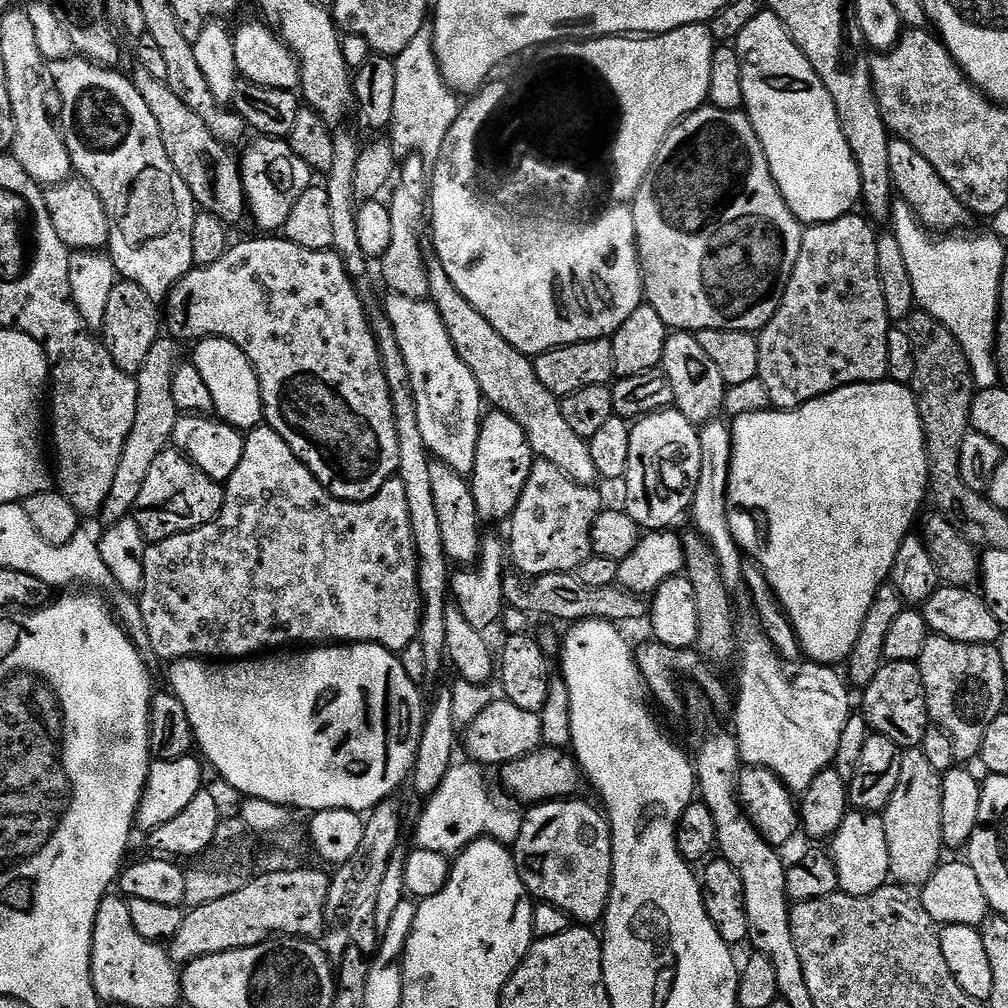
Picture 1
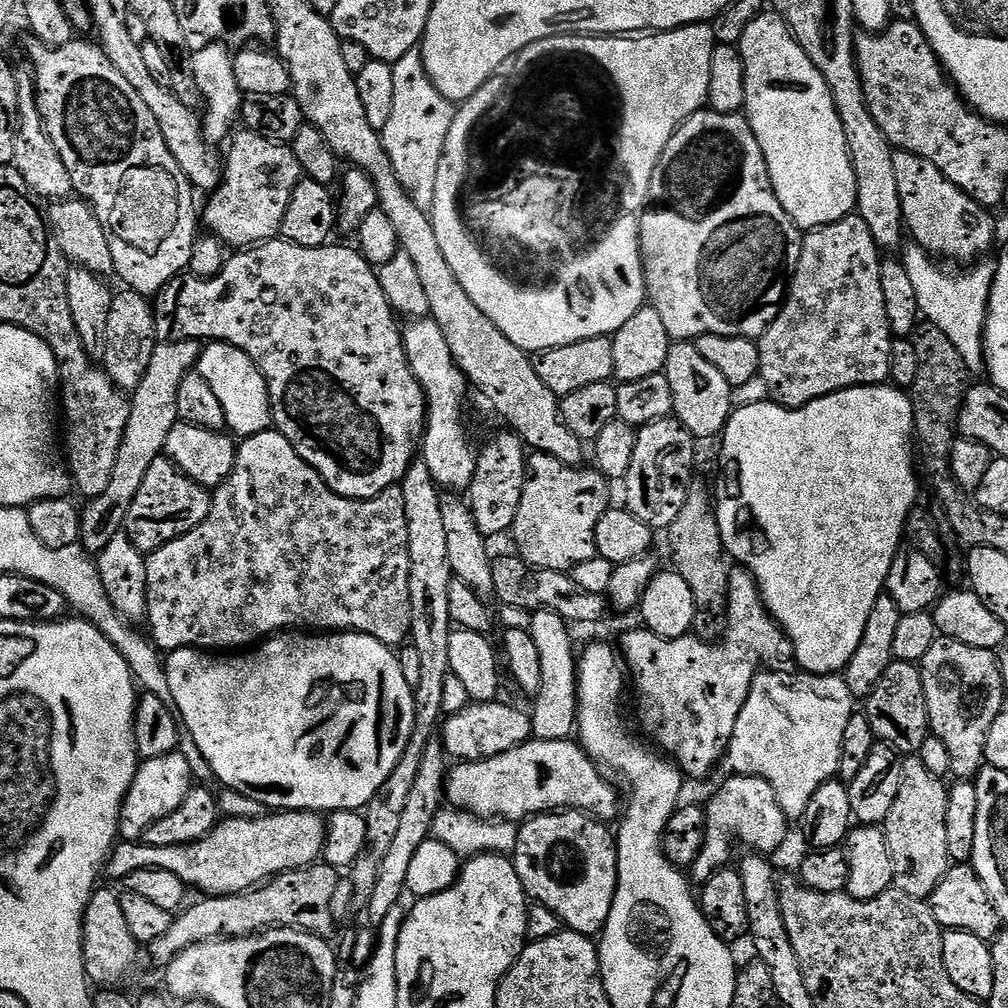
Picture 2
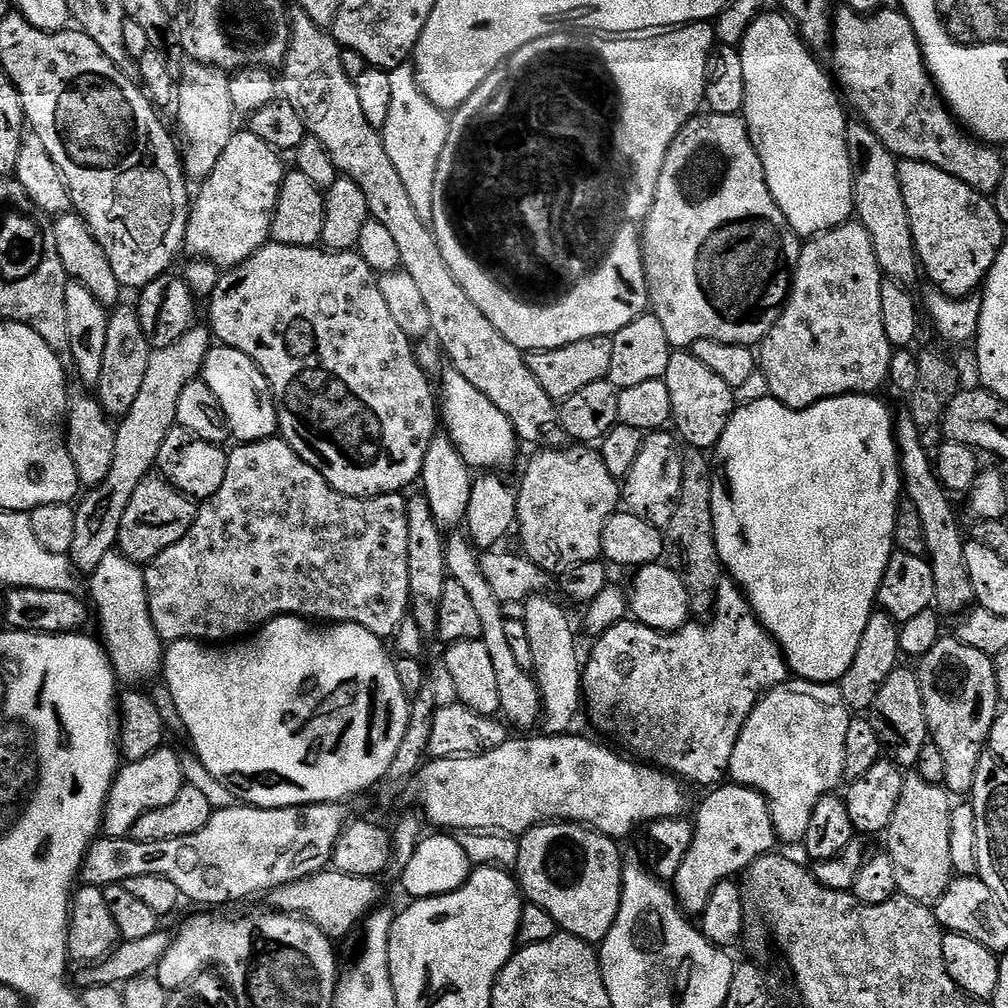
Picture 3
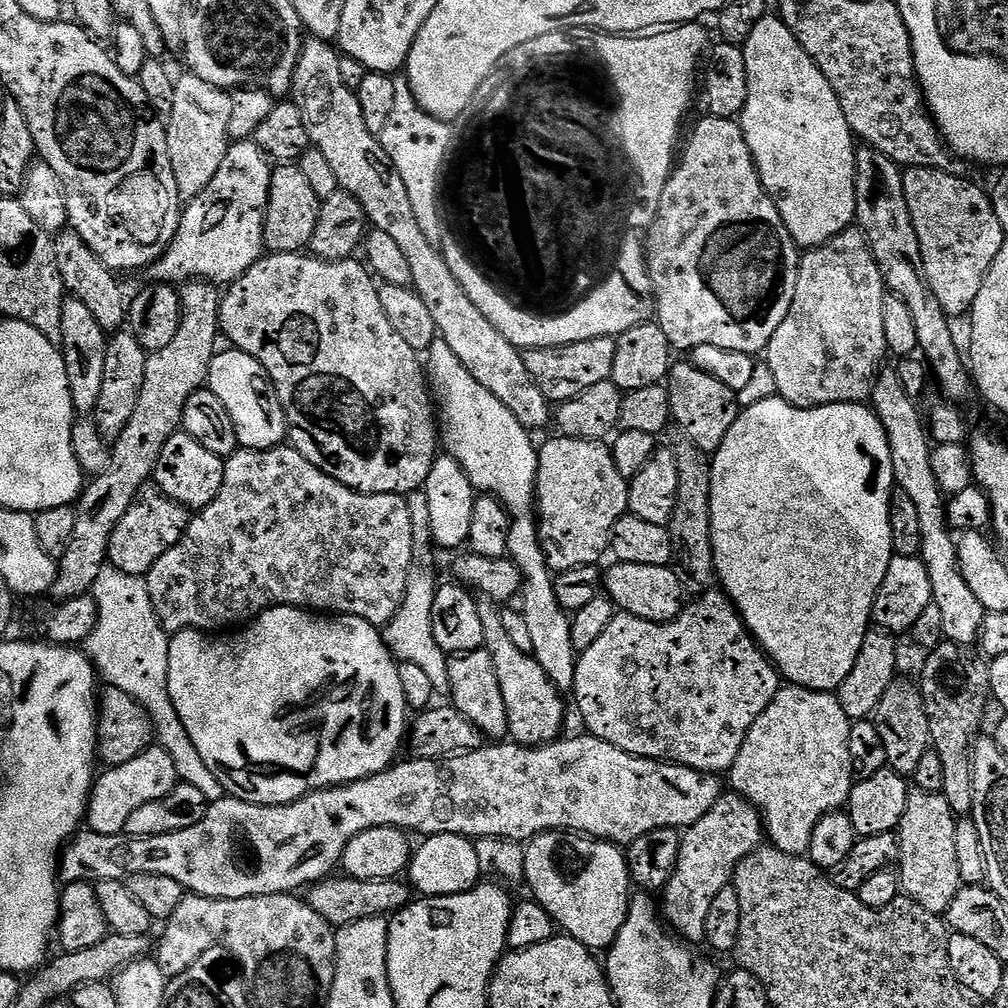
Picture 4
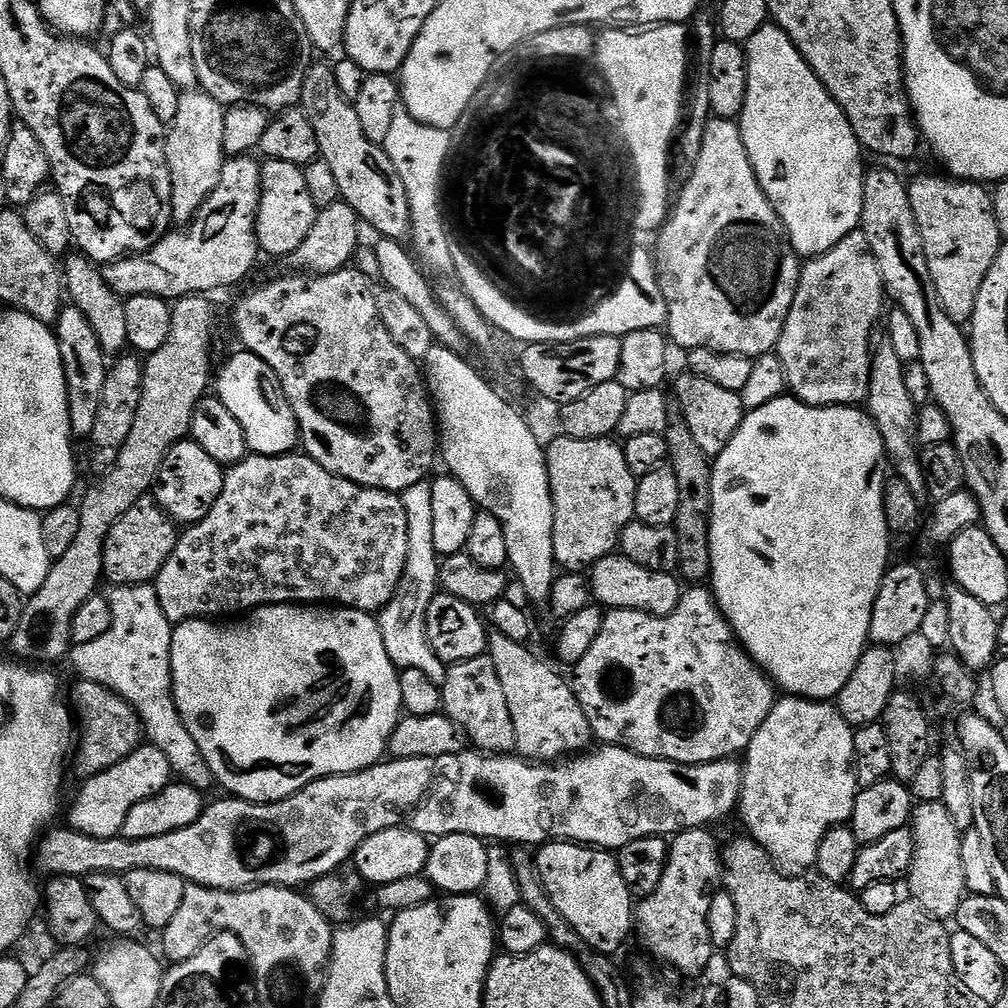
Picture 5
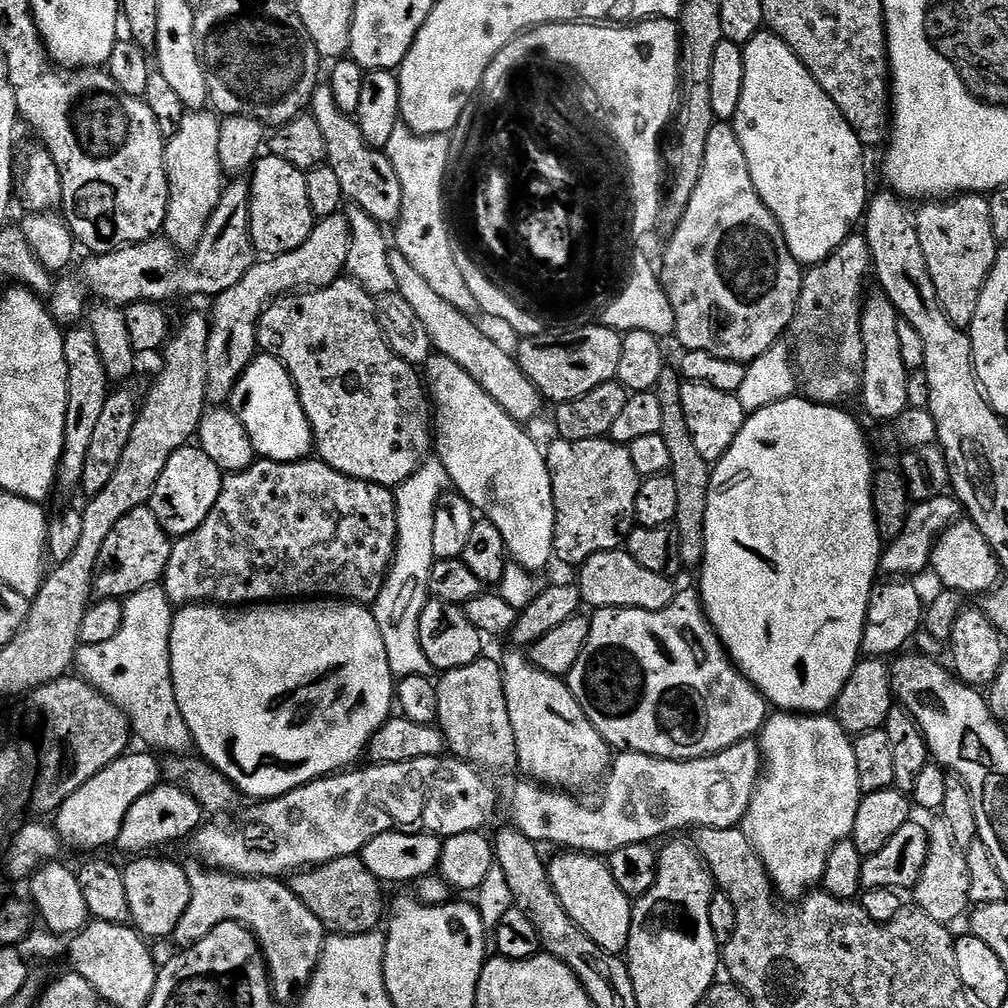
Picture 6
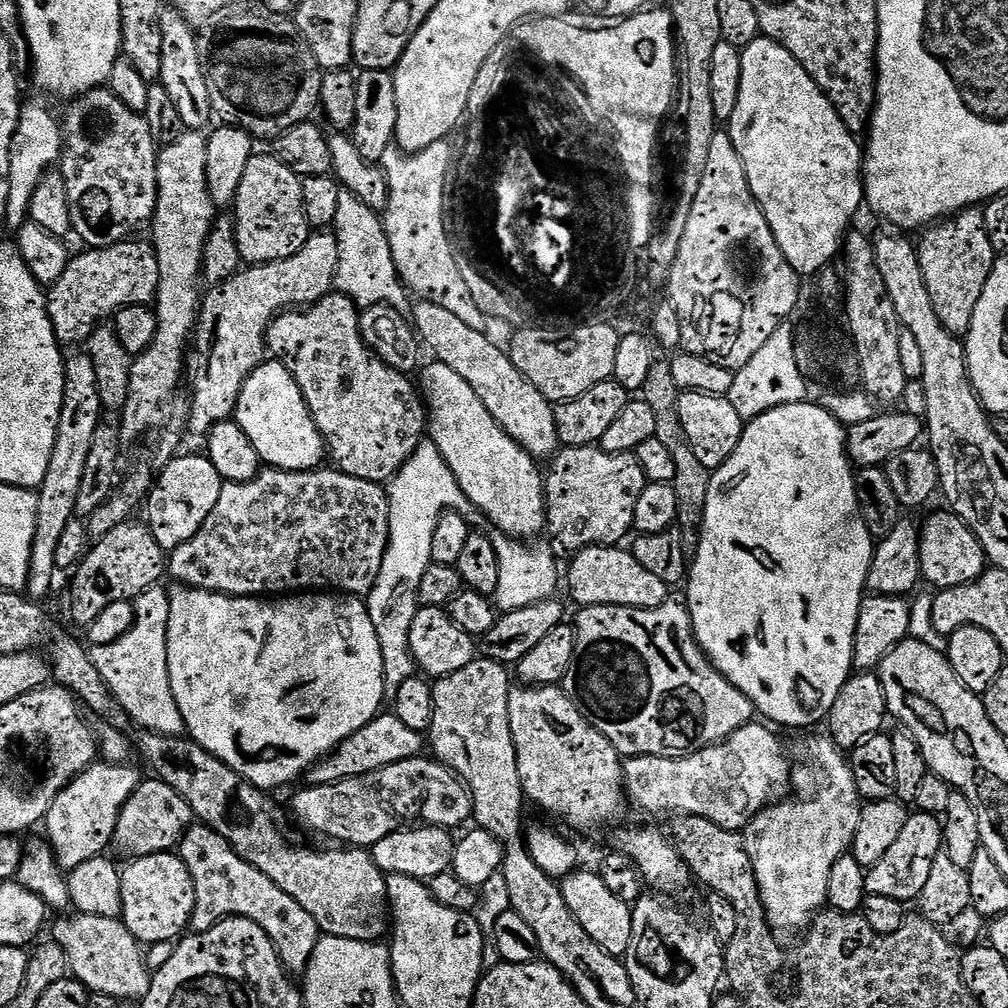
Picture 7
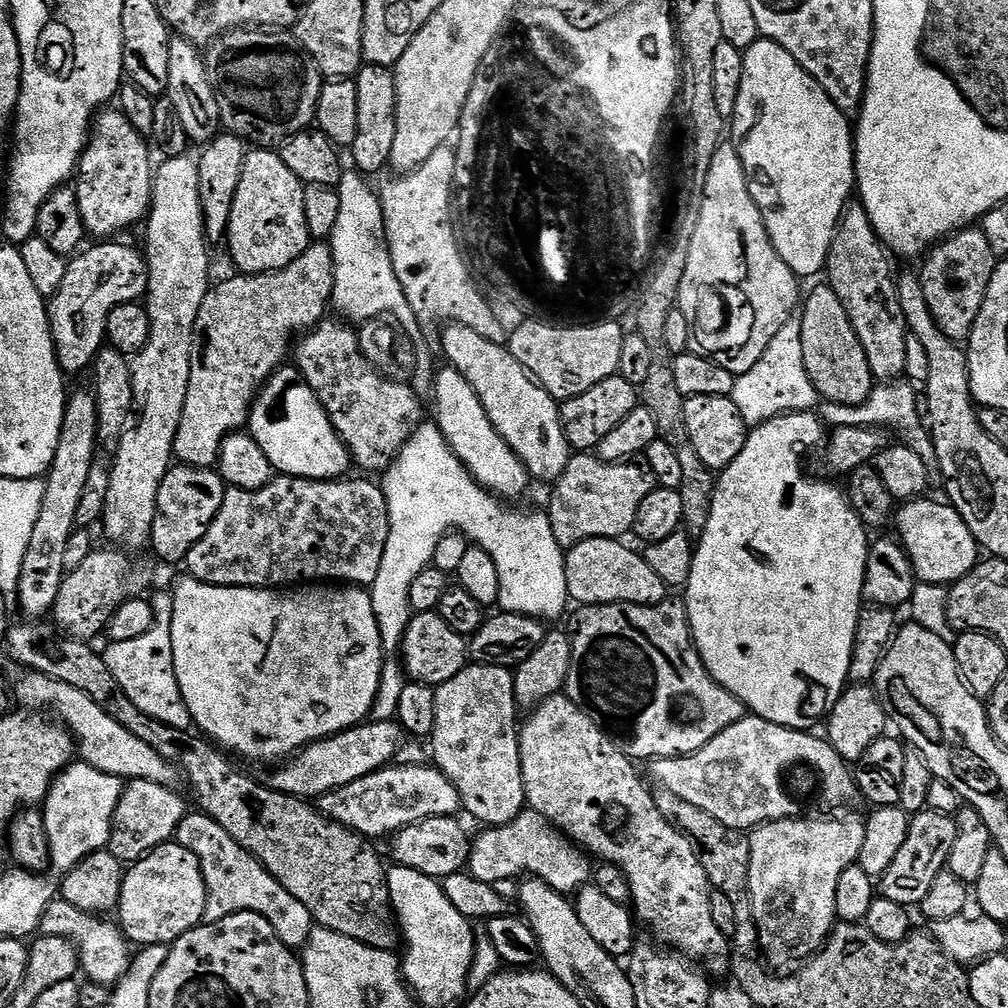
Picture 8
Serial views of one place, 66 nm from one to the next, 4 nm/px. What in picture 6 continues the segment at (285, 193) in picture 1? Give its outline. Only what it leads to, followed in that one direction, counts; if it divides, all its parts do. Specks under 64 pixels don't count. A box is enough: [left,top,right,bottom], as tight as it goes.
[50,178,254,326]

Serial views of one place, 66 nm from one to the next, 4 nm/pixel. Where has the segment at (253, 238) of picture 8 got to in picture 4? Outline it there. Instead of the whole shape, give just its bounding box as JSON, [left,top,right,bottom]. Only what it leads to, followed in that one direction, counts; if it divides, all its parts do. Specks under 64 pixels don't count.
[264,162,322,253]

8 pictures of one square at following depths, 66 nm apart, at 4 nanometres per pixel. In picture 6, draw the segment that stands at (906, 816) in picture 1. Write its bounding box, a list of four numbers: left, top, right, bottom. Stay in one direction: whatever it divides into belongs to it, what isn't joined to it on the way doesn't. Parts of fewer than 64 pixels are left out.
[914,822,972,926]

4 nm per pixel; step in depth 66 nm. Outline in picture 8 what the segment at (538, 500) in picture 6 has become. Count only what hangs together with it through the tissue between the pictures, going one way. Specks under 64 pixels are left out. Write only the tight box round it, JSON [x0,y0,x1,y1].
[430,366,530,501]

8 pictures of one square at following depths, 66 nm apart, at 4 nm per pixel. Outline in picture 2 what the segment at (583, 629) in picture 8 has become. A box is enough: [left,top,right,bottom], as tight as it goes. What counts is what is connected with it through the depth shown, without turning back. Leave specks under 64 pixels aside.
[622,566,798,780]

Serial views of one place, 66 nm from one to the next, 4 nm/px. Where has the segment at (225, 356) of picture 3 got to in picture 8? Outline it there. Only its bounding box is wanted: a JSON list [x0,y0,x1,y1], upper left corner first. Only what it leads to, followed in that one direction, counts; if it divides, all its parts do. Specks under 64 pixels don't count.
[247,366,350,480]

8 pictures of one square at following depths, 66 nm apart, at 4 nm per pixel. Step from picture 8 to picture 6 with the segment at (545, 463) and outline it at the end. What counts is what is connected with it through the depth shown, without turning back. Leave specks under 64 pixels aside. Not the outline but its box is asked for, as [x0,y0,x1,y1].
[388,250,542,422]

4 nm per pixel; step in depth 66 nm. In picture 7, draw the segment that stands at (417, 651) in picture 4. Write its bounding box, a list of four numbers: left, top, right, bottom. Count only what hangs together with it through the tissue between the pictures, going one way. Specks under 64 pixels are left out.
[368,442,470,662]

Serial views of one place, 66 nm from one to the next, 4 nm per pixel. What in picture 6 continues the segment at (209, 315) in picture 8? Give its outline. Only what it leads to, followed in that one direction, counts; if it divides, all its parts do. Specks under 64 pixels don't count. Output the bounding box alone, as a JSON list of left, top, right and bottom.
[206,214,352,406]

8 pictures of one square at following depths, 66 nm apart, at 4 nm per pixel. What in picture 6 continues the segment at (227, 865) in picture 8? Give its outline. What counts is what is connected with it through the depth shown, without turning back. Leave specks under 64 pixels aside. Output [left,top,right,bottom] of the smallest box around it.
[171,862,326,1006]

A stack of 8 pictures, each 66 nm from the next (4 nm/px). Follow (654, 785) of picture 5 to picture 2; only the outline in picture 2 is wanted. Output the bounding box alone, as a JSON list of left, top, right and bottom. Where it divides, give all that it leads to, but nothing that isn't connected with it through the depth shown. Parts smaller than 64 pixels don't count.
[106,738,616,897]

